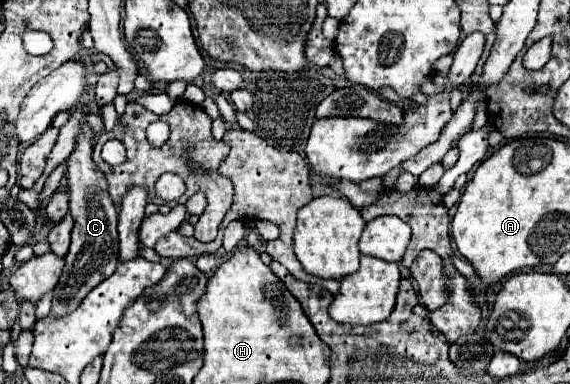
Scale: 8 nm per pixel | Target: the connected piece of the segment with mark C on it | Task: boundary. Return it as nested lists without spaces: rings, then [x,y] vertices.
[[[83,128],[83,134],[77,142],[73,156],[69,156],[67,164],[67,186],[69,186],[69,214],[73,216],[73,234],[71,234],[71,248],[65,256],[65,268],[59,278],[57,288],[53,290],[51,300],[51,314],[53,316],[67,316],[69,312],[77,310],[81,300],[107,276],[111,276],[119,264],[119,238],[117,238],[117,210],[111,202],[107,192],[105,176],[95,166],[91,158],[91,130]]]

